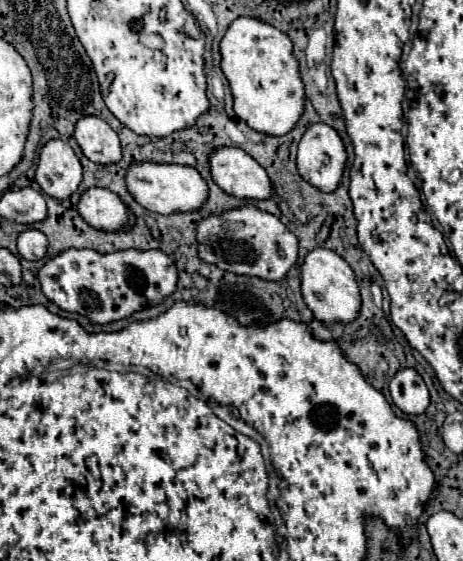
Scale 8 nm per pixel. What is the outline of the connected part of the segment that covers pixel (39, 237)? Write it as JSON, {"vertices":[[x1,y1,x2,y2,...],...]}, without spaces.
{"vertices":[[26,230,18,236,18,252,26,260,42,260,46,256,46,236,38,230]]}

